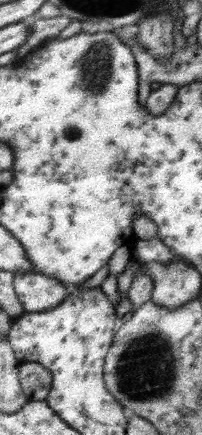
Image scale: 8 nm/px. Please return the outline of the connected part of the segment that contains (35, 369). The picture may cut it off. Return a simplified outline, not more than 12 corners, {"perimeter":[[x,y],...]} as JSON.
{"perimeter":[[40,363],[19,364],[28,402],[45,400],[53,380]]}

